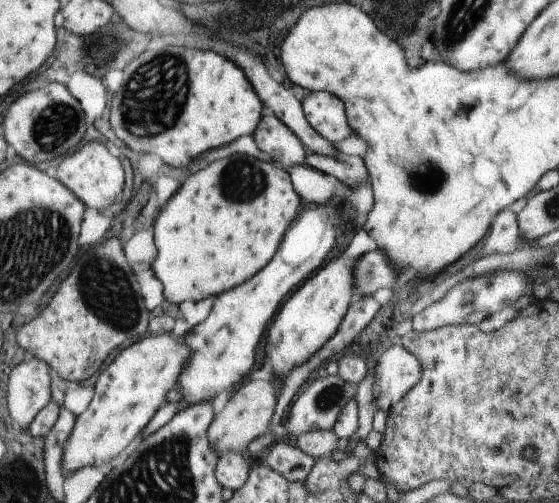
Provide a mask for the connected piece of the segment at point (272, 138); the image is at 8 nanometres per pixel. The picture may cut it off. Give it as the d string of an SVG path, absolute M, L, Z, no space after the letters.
M269 110L253 135L258 147L274 162L280 162L286 169L292 164L307 164L307 147L288 126Z

